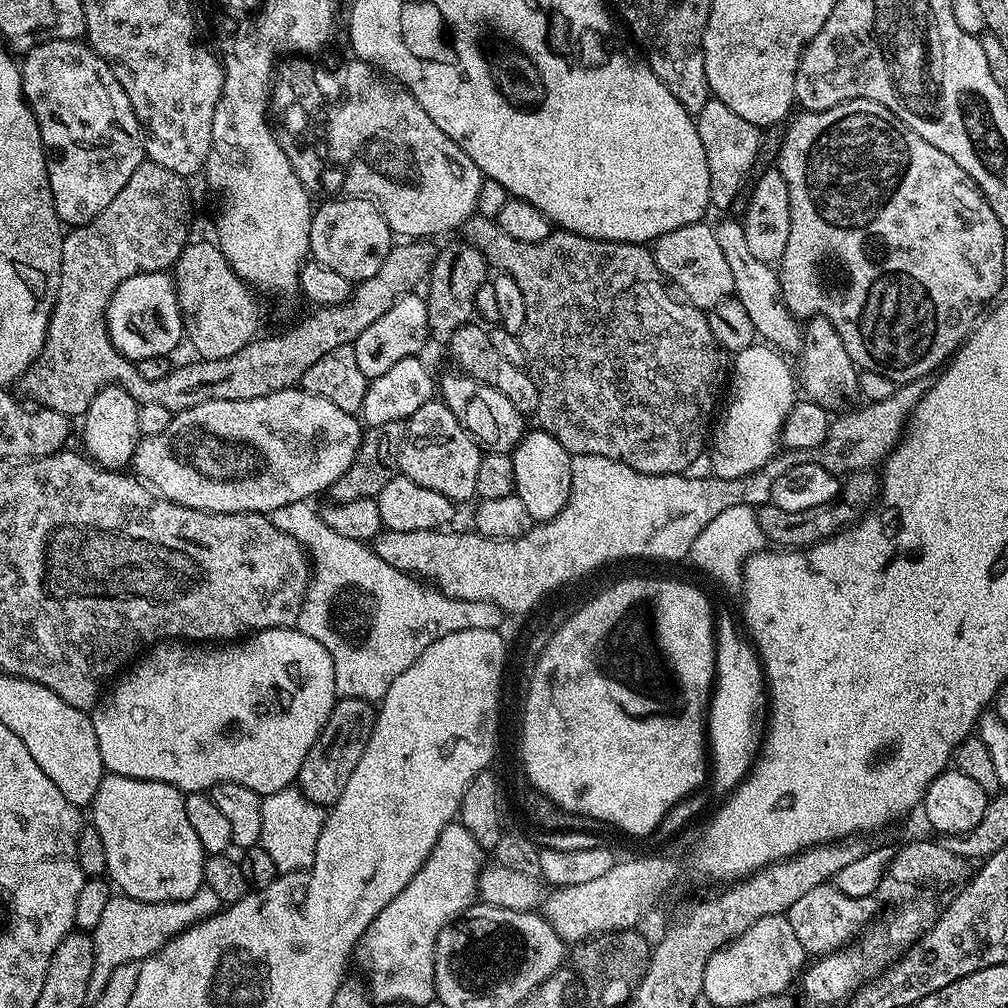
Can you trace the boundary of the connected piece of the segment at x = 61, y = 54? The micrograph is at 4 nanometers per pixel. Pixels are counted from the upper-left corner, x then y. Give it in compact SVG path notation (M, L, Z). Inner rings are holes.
M83 39L51 40L42 46L34 46L23 57L20 64L20 77L24 86L24 99L32 107L32 113L36 115L36 121L42 134L44 151L48 158L50 190L54 194L56 212L60 215L61 221L65 225L79 226L81 224L89 224L94 217L102 214L102 210L106 210L106 206L110 206L110 202L114 202L114 198L118 198L118 190L122 190L126 186L126 182L130 182L130 174L134 174L134 170L138 170L138 166L144 163L146 159L140 119L136 117L134 110L130 106L130 98L126 98L126 90L122 90L118 78L114 78L114 70L110 70L108 63Z

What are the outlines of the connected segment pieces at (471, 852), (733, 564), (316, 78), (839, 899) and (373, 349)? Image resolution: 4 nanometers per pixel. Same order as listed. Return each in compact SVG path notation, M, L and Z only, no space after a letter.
M459 822L448 824L438 838L434 850L422 862L422 870L407 883L407 886L396 898L392 899L367 927L354 953L360 959L362 967L368 971L366 987L371 1003L376 1004L420 1004L427 1006L436 999L436 979L434 978L434 950L438 934L451 920L465 912L471 904L477 903L476 887L480 881L480 869L485 867L485 849L474 842L470 830Z
M750 504L730 506L730 510L722 510L718 518L713 518L706 530L694 538L694 546L690 553L693 560L712 580L717 580L724 588L739 589L744 582L744 564L755 552L765 547L762 526L758 526L756 508Z
M296 54L291 58L286 59L290 60L285 60L285 58L281 59L274 72L274 79L272 82L272 99L270 101L270 116L274 121L274 131L277 142L296 142L296 144L298 144L298 126L314 126L314 110L330 110L330 102L344 102L344 67L339 67L337 70L330 72L328 69L323 68L322 65L315 64L315 62L312 61L315 59L305 58L303 55Z
M829 882L822 886L814 886L803 898L798 898L794 906L786 913L790 927L802 942L805 953L809 957L827 956L853 943L873 923L876 916L876 904L872 896L866 898L850 898L850 894L842 894L835 883Z
M413 290L398 298L382 318L376 319L362 334L358 334L355 344L352 345L354 358L358 367L368 381L378 378L378 374L387 374L402 358L420 356L423 353L424 343L429 343L428 315L426 314L427 299L419 291Z

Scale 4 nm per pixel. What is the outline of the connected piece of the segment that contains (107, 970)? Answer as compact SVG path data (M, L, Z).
M203 886L190 898L170 902L142 902L138 898L123 894L112 895L110 902L106 902L98 926L90 933L94 942L94 974L93 983L88 988L89 997L95 998L102 994L104 985L110 982L118 966L153 956L179 932L185 932L192 924L210 918L215 912L219 912L221 907L218 894Z

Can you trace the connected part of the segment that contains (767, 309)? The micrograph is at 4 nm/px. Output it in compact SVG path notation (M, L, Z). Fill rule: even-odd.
M739 219L715 221L714 227L718 246L726 258L726 263L730 265L730 275L734 278L734 299L742 302L742 306L750 314L750 322L754 322L757 337L777 350L799 353L802 324L784 305L780 296L780 277L777 269L762 262L751 252L749 244L746 243L746 230Z

